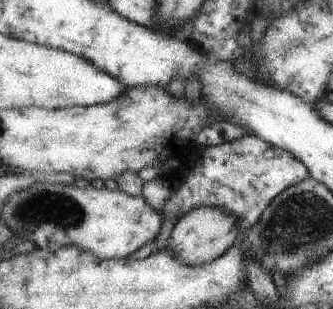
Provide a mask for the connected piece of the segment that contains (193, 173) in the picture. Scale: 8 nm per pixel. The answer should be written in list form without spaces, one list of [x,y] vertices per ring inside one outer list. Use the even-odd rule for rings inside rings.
[[[252,134],[246,135],[220,146],[205,147],[200,158],[176,176],[172,196],[164,205],[162,214],[178,222],[189,210],[199,206],[227,208],[228,212],[239,218],[244,232],[261,220],[262,213],[274,197],[310,176],[306,163],[290,151]]]

